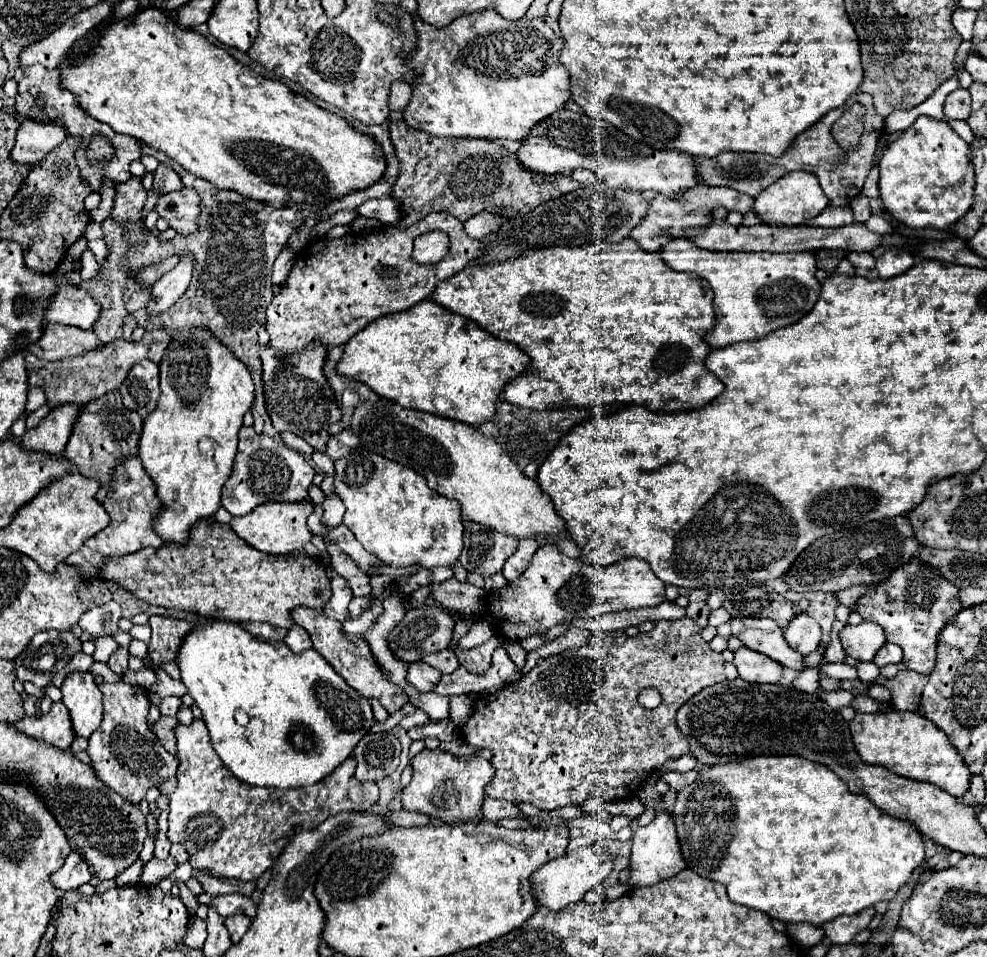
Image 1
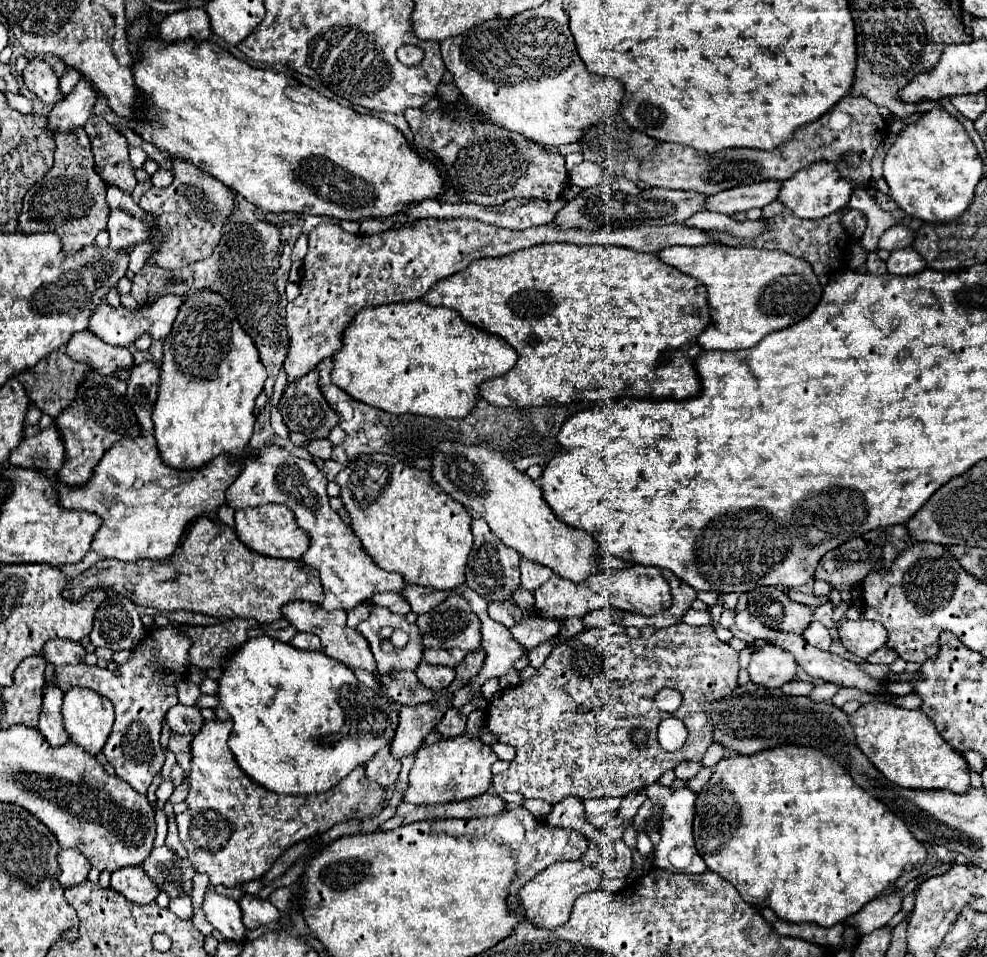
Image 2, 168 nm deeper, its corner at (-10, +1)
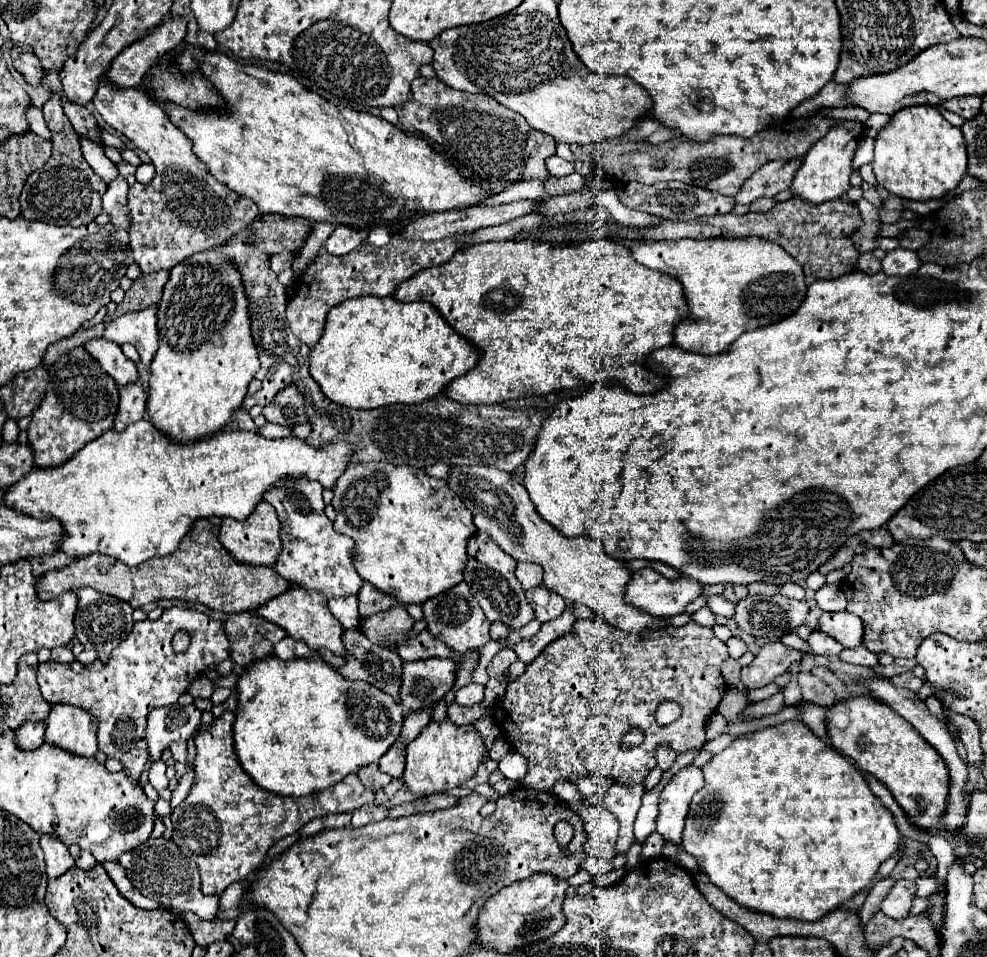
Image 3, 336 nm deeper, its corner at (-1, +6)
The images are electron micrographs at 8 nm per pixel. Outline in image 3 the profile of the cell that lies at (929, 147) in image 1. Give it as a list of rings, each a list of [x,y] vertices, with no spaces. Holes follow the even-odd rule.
[[[932,105],[904,107],[892,115],[890,125],[876,135],[874,175],[878,185],[896,197],[912,201],[942,199],[954,191],[966,175],[966,141],[958,127],[950,125]]]

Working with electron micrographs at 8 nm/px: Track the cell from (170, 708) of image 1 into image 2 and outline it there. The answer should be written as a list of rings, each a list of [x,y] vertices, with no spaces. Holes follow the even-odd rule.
[[[185,704],[173,706],[165,714],[165,720],[171,734],[197,734],[205,722],[199,706],[185,706]]]

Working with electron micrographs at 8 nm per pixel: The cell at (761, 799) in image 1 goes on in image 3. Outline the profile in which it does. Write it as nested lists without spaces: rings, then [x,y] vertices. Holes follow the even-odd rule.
[[[786,721],[776,727],[766,727],[756,733],[740,735],[720,755],[712,757],[702,767],[702,771],[704,771],[706,783],[694,795],[694,799],[690,803],[684,837],[682,837],[684,851],[688,851],[698,861],[698,865],[704,869],[704,873],[710,877],[710,881],[716,887],[720,887],[728,897],[732,897],[736,903],[742,903],[746,907],[754,907],[756,911],[766,911],[770,915],[790,917],[790,919],[800,919],[800,921],[822,919],[822,915],[828,915],[834,907],[844,905],[856,893],[866,889],[870,885],[870,881],[874,879],[874,875],[878,873],[878,867],[900,849],[902,835],[892,819],[892,813],[870,791],[868,783],[862,779],[862,773],[856,769],[856,765],[850,763],[840,753],[836,753],[828,743],[818,739],[802,721]]]

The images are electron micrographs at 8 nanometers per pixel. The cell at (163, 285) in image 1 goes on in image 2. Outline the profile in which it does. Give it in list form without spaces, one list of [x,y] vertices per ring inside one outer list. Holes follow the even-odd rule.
[[[163,296],[155,304],[135,308],[135,310],[127,310],[123,306],[111,308],[109,304],[101,302],[89,320],[89,330],[99,338],[103,338],[107,344],[115,344],[115,346],[131,346],[143,334],[149,334],[153,340],[163,340],[171,330],[175,312],[179,312],[181,302],[183,302],[181,296]]]

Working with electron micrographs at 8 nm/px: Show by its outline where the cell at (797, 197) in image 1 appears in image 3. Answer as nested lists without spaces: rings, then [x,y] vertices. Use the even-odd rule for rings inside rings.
[[[842,127],[830,129],[830,133],[826,133],[818,143],[814,143],[814,147],[810,147],[810,151],[804,155],[802,165],[798,167],[790,183],[792,195],[806,199],[806,203],[824,203],[824,201],[842,197],[850,189],[852,155],[856,145],[858,145],[858,139],[854,139],[854,135],[844,131]]]

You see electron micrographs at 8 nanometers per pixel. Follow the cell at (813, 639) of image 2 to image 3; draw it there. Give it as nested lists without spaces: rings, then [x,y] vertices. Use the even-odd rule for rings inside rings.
[[[812,631],[812,635],[808,637],[808,645],[818,655],[838,655],[844,649],[836,639],[828,637],[822,631]]]

